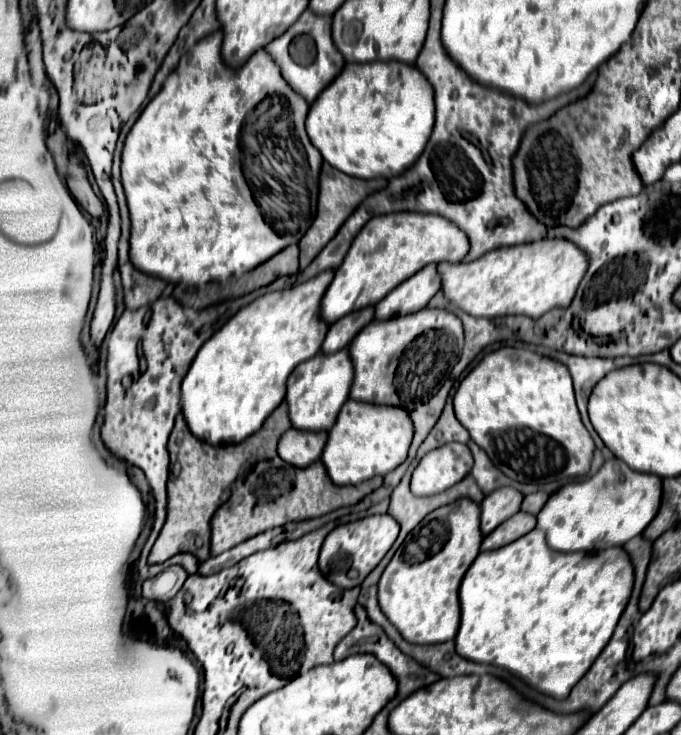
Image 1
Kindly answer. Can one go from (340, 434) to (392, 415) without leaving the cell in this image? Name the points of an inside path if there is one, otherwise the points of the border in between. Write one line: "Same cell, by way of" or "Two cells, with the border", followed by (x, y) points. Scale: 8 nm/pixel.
Same cell, by way of (343, 425), (353, 429), (370, 419)

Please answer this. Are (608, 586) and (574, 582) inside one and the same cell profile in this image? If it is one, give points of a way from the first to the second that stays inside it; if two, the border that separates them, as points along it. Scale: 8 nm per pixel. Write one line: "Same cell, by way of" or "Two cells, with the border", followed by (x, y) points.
Same cell, by way of (590, 590)

